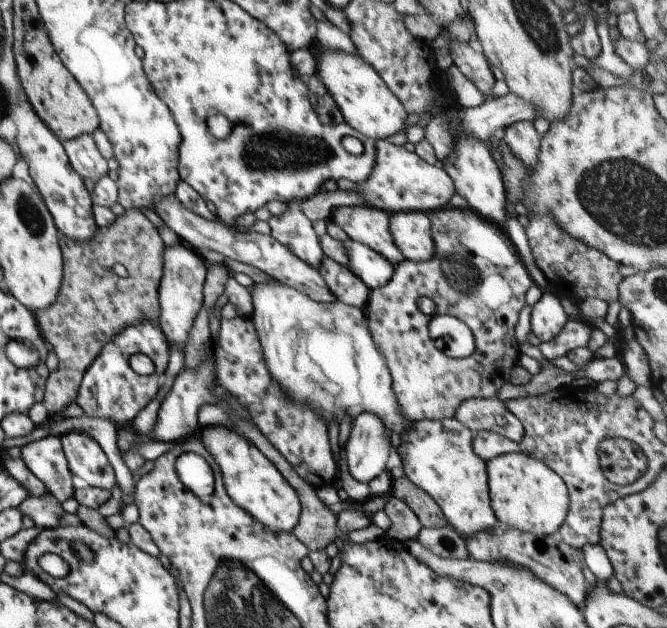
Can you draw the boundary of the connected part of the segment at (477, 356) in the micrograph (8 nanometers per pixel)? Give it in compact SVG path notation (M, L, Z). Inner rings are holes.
M447 206L427 216L432 222L432 238L436 246L434 258L426 262L404 260L395 268L388 284L371 290L366 306L368 328L380 352L384 354L384 360L388 362L400 414L414 422L453 418L464 400L496 397L501 386L510 381L511 370L519 362L521 354L515 327L520 311L527 305L526 293L534 284L504 227L482 218L470 208L460 210ZM424 296L436 305L435 314L454 316L470 328L476 348L470 356L448 358L444 352L436 349L428 329L432 316L423 314L418 308L418 298Z

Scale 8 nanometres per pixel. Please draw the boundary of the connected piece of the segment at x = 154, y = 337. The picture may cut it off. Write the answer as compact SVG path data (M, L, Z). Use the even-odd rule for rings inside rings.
M136 320L104 344L81 379L76 402L87 416L112 420L118 428L131 425L138 413L156 397L169 360L169 344L159 324L154 326L148 320ZM137 353L148 356L154 364L154 372L149 376L140 376L132 370L130 358Z

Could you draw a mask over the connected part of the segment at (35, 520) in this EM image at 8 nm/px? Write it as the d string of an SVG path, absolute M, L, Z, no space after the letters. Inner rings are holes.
M50 493L42 498L26 498L19 506L18 512L27 521L27 526L46 529L59 527L60 518L64 514L61 503Z

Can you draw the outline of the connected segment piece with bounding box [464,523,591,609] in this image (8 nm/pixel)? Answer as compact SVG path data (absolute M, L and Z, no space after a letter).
M499 524L488 534L476 534L474 538L465 538L468 553L471 558L484 562L510 562L520 570L530 570L534 578L544 580L552 589L564 594L570 602L574 602L579 609L585 606L591 586L586 580L583 568L583 553L565 544L554 540L550 535L537 536L516 528Z

